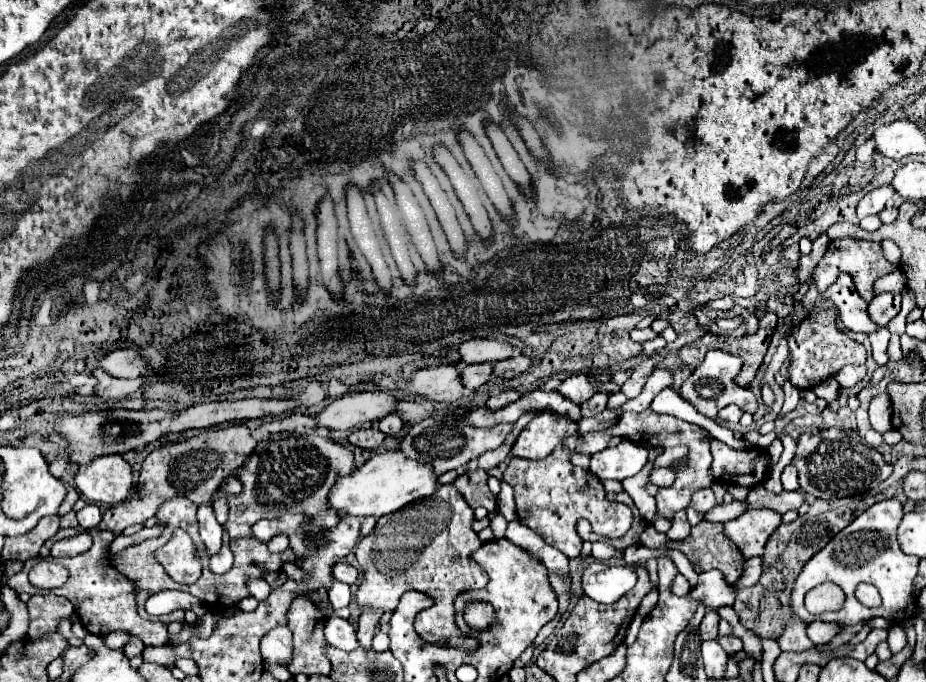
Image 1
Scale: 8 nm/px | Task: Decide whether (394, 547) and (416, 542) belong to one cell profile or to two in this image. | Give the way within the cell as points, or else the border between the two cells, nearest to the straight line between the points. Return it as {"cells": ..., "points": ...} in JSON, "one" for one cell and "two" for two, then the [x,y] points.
{"cells":"one","points":[[405,545]]}

